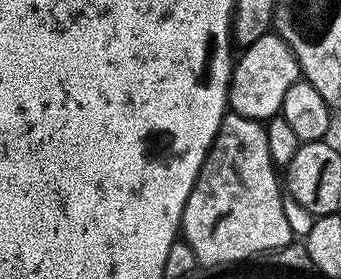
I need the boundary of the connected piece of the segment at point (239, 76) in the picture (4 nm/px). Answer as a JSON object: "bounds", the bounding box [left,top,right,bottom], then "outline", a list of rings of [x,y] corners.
{"bounds":[228,33,301,121],"outline":[[[270,33],[259,37],[240,52],[241,56],[235,59],[229,76],[228,106],[236,114],[255,119],[268,121],[280,112],[283,105],[283,96],[287,89],[298,82],[301,70],[293,51],[281,38],[280,34]]]}

